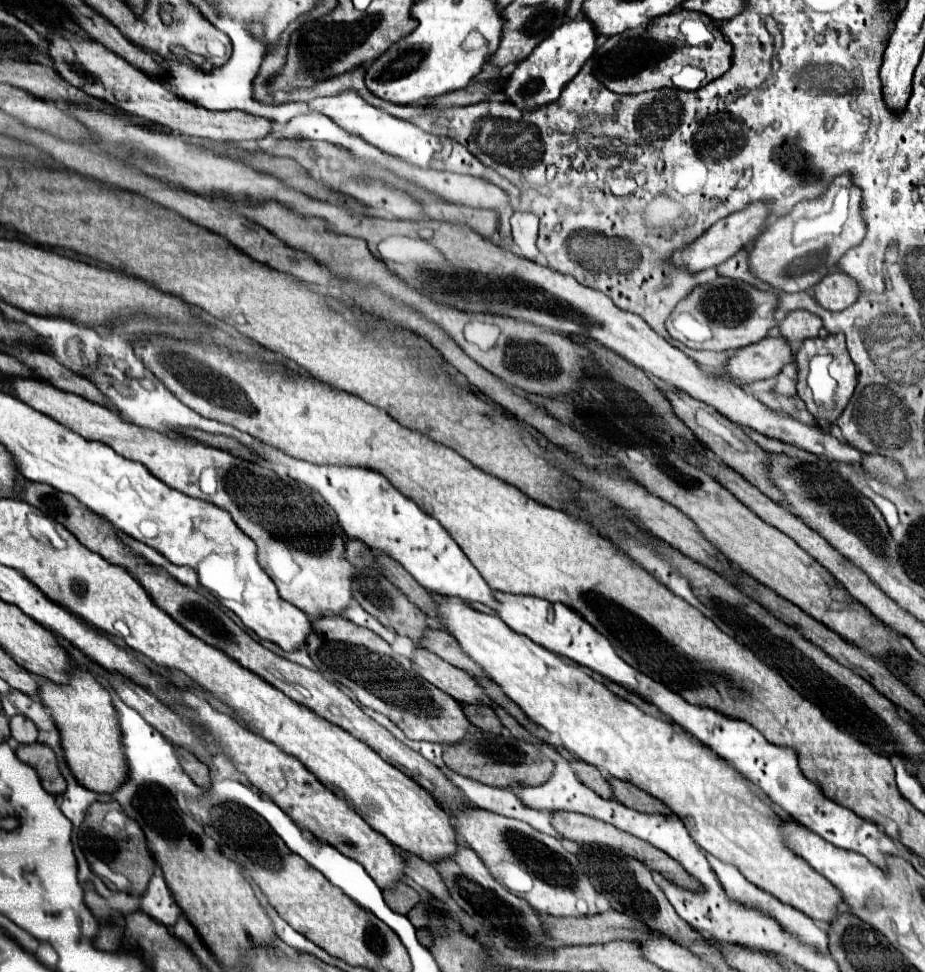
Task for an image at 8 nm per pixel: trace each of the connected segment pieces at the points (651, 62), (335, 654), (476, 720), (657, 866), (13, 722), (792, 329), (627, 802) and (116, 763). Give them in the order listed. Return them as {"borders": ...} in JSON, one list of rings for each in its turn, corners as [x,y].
{"borders":[[[[676,10],[672,14],[652,20],[650,24],[646,24],[638,30],[628,30],[618,36],[608,36],[608,38],[600,40],[598,52],[594,52],[594,56],[590,60],[594,76],[608,90],[612,90],[616,94],[638,94],[638,92],[648,92],[652,88],[674,86],[670,78],[684,64],[692,64],[692,66],[704,70],[706,82],[720,78],[724,72],[728,72],[732,68],[732,44],[722,38],[722,32],[718,28],[714,28],[716,40],[712,44],[690,46],[684,40],[684,34],[680,32],[680,24],[684,20],[690,20],[696,16],[698,14],[690,12],[690,10]]],[[[324,616],[312,622],[306,650],[322,672],[328,672],[338,684],[348,686],[362,704],[390,716],[390,720],[394,720],[412,740],[454,744],[464,738],[470,722],[460,704],[422,676],[414,674],[410,660],[396,654],[390,644],[372,630],[356,626],[342,616]]],[[[478,702],[478,704],[466,704],[464,710],[466,710],[468,720],[474,726],[478,726],[482,730],[490,730],[490,732],[498,732],[500,730],[500,720],[496,718],[492,706],[484,706],[484,704]]],[[[550,812],[550,822],[552,826],[556,828],[558,834],[562,834],[564,838],[568,840],[574,840],[574,842],[580,842],[580,844],[604,844],[604,846],[610,846],[610,848],[616,848],[620,852],[624,852],[626,856],[632,856],[640,862],[644,862],[650,870],[656,870],[660,872],[664,878],[676,882],[678,886],[684,886],[684,888],[690,888],[694,892],[698,892],[700,884],[698,880],[694,880],[676,860],[672,860],[668,854],[664,854],[662,850],[646,844],[644,840],[638,840],[636,836],[630,836],[628,832],[622,832],[618,828],[614,828],[612,824],[606,824],[604,820],[598,820],[598,818],[592,818],[592,816],[586,816],[586,814],[576,814],[576,812]]],[[[20,714],[10,718],[10,732],[12,732],[12,738],[18,740],[20,744],[32,744],[32,742],[36,742],[36,736],[38,736],[34,722]]],[[[792,310],[788,316],[778,324],[782,336],[792,342],[792,340],[806,340],[806,338],[816,338],[822,330],[822,318],[808,310]]],[[[608,780],[612,790],[614,790],[614,796],[618,802],[622,802],[624,806],[630,806],[634,810],[640,810],[640,812],[670,812],[666,808],[666,804],[662,804],[658,798],[650,796],[648,792],[636,788],[634,784],[630,782],[622,782],[622,780]]],[[[76,668],[68,674],[66,684],[56,684],[48,678],[38,680],[38,698],[54,716],[54,724],[60,730],[62,750],[74,778],[88,790],[114,792],[114,788],[122,784],[122,776],[126,776],[126,760],[116,710],[106,688],[90,672]]]]}

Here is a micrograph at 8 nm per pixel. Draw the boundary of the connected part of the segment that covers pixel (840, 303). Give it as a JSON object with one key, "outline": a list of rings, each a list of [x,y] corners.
{"outline":[[[836,270],[820,280],[820,284],[814,286],[814,298],[828,310],[844,310],[850,304],[854,304],[860,298],[860,284],[846,276],[844,272]]]}

